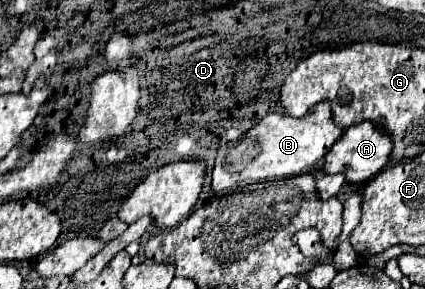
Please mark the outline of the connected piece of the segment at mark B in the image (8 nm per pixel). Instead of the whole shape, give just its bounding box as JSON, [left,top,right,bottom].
[212,101,344,191]

